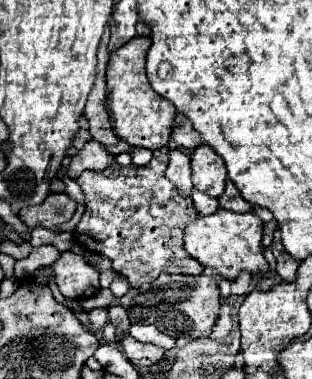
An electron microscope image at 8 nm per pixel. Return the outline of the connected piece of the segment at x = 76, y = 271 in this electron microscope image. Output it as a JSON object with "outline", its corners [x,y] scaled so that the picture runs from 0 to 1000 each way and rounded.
{"outline":[[[196,668],[163,699],[189,768],[228,789],[279,789],[317,768],[317,715],[247,668]]]}

